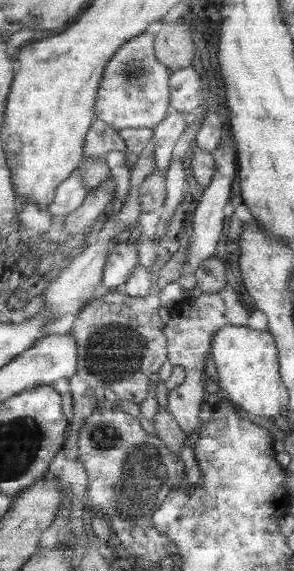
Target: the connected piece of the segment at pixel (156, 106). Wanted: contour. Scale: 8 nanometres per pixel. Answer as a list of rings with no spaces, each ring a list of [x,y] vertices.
[[[147,32],[131,40],[107,67],[97,102],[98,118],[105,120],[119,131],[124,129],[157,129],[171,109],[171,78],[173,70],[162,64],[157,56],[154,34]]]

